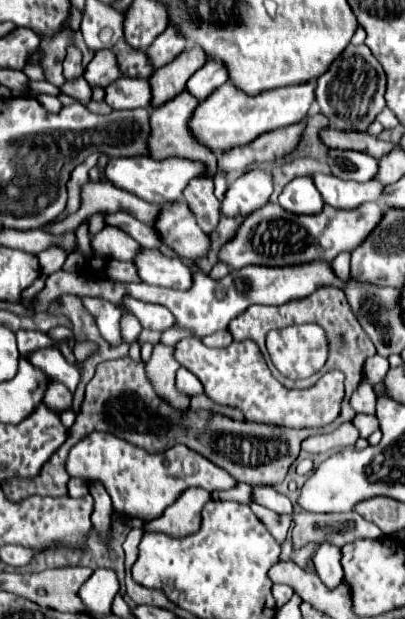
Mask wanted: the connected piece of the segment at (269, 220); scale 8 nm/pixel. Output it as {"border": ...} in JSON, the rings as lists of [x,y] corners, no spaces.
{"border":[[[274,203],[274,207],[262,207],[246,215],[234,237],[218,251],[218,259],[230,269],[242,269],[246,265],[298,265],[318,259],[332,261],[338,253],[356,249],[376,227],[380,213],[384,213],[380,203],[364,203],[350,211],[324,205],[316,215],[292,215]]]}

